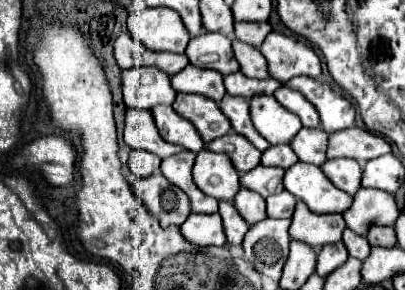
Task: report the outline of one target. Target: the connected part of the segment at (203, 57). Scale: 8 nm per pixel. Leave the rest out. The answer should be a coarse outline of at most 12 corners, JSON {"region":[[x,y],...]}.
{"region":[[193,37],[185,55],[199,69],[239,71],[231,39]]}

